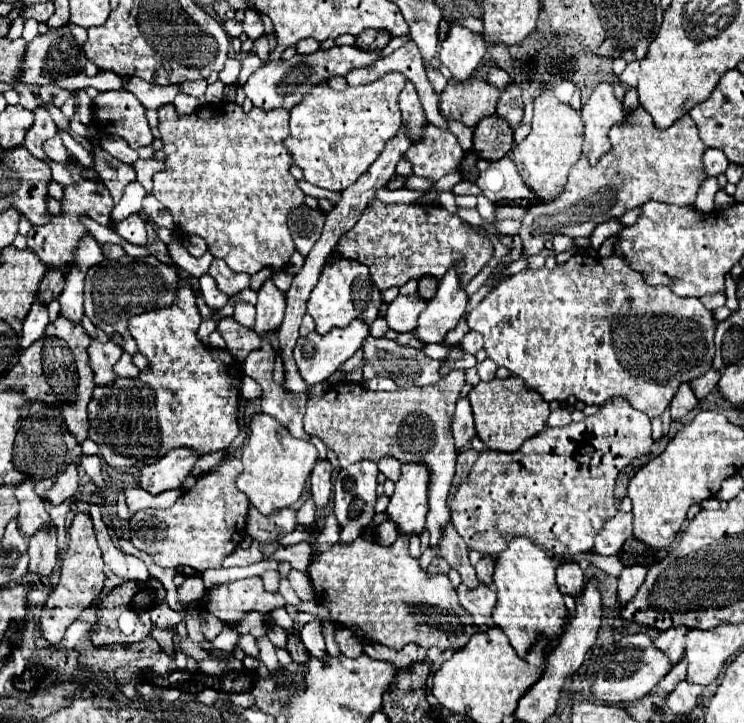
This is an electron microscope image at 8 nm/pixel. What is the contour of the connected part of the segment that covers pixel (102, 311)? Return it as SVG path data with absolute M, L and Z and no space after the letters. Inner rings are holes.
M124 255L122 259L116 259L116 261L106 259L88 271L86 287L84 287L84 313L106 335L120 333L124 339L122 343L124 351L134 355L138 349L126 331L128 319L148 309L172 305L172 301L176 299L178 281L180 281L180 275L176 265L166 265L158 261L154 255L146 255L142 259L136 259L130 255Z

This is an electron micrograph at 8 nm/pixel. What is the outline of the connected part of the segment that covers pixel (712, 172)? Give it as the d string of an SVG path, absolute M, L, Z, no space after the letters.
M706 149L702 159L704 159L704 173L706 173L706 177L716 177L716 175L724 173L726 167L728 167L726 155L722 151L718 151L718 149Z

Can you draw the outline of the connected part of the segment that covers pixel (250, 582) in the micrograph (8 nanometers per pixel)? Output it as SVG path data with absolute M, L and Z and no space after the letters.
M246 577L232 583L222 583L210 589L204 599L204 609L216 615L226 625L236 625L246 611L268 613L276 607L284 607L284 597L266 593L260 577Z

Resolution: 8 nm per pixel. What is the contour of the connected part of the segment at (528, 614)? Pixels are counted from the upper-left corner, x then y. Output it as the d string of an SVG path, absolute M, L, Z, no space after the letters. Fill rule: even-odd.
M514 537L514 541L508 541L508 547L498 553L496 557L496 571L492 577L492 583L496 587L496 595L498 595L498 603L494 609L494 625L498 625L506 637L510 639L512 647L516 649L516 653L520 657L526 655L526 651L530 649L530 645L534 643L534 637L538 633L548 635L550 639L554 635L560 635L564 631L564 617L566 617L566 605L562 599L562 593L556 585L556 561L540 547L534 545L532 539L528 537Z

